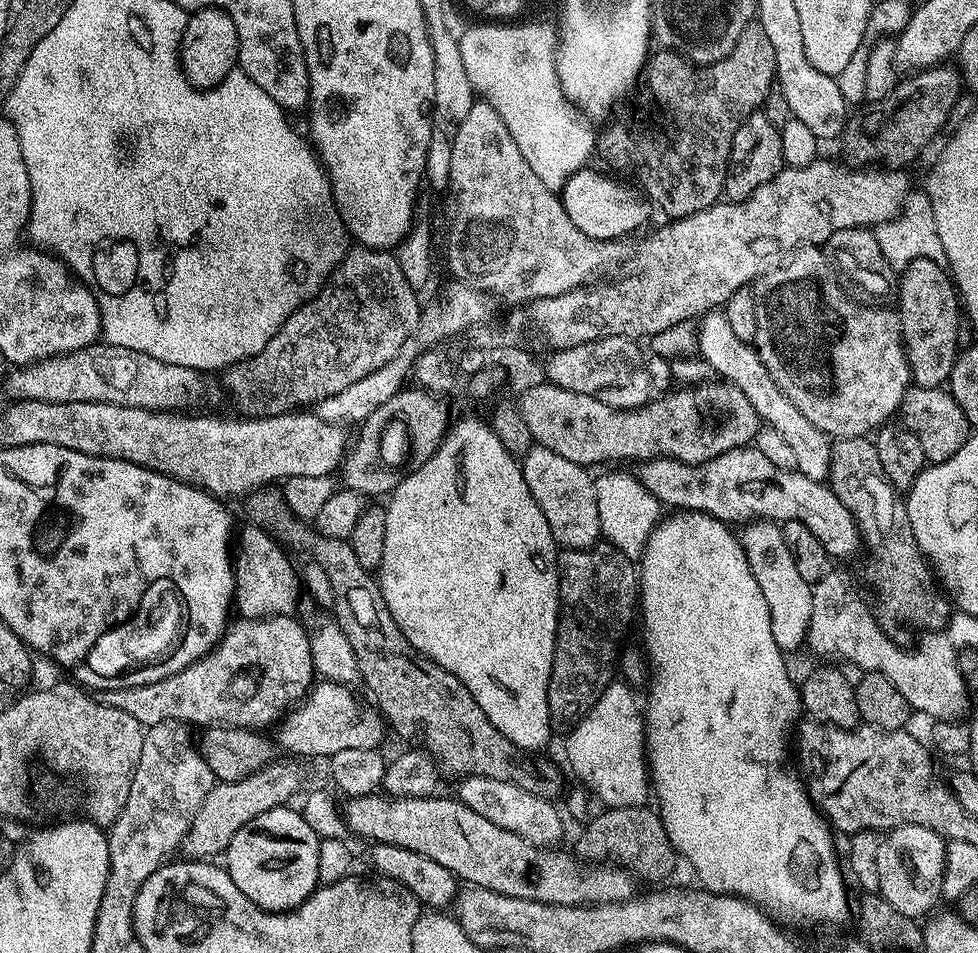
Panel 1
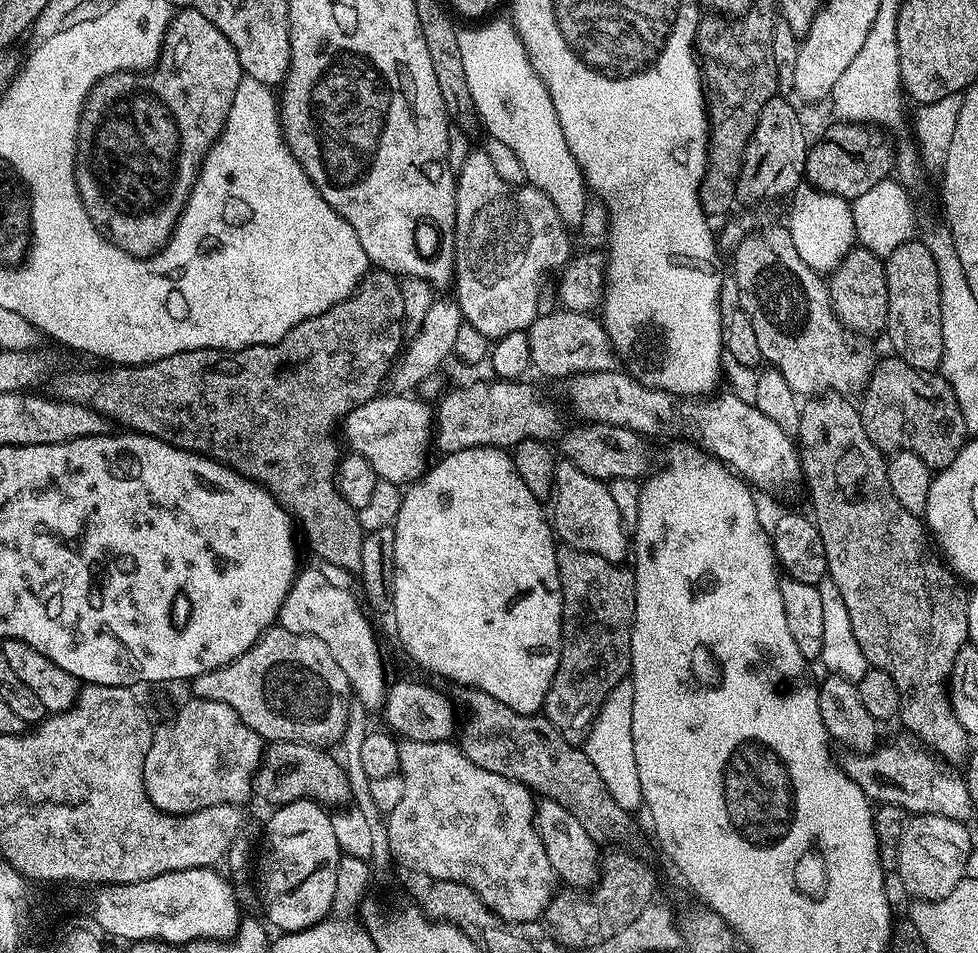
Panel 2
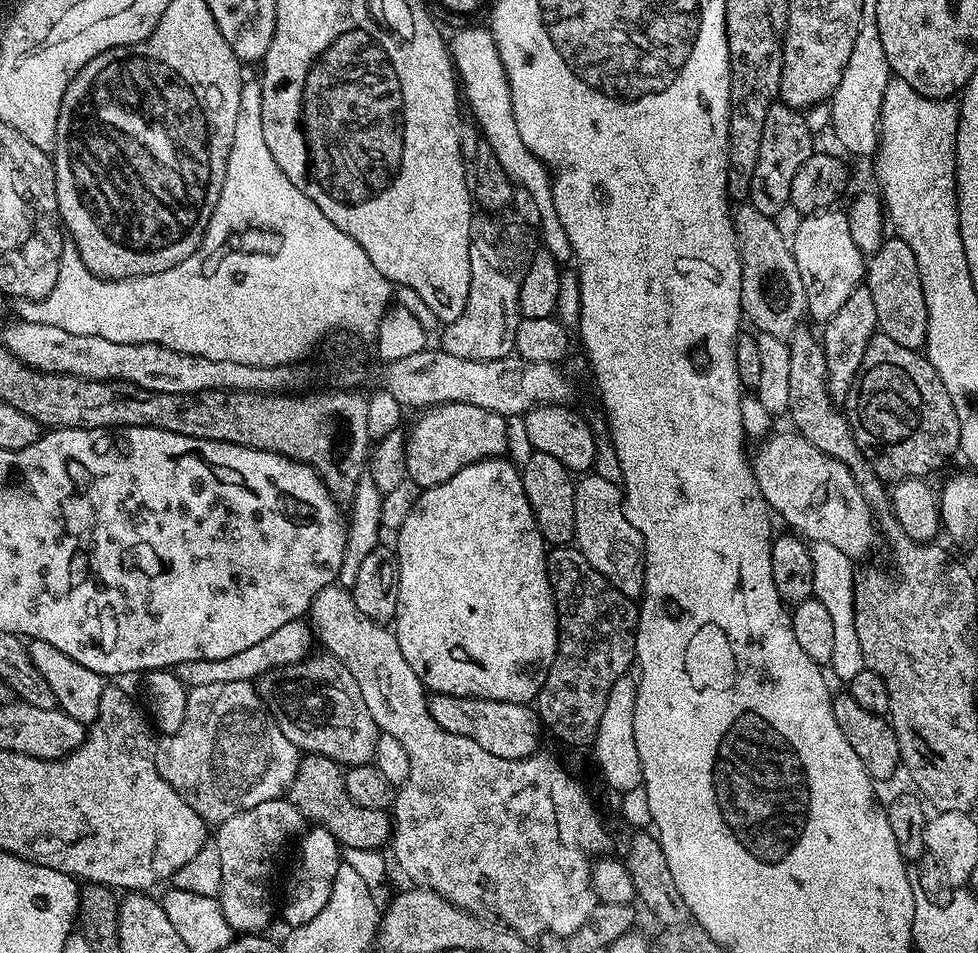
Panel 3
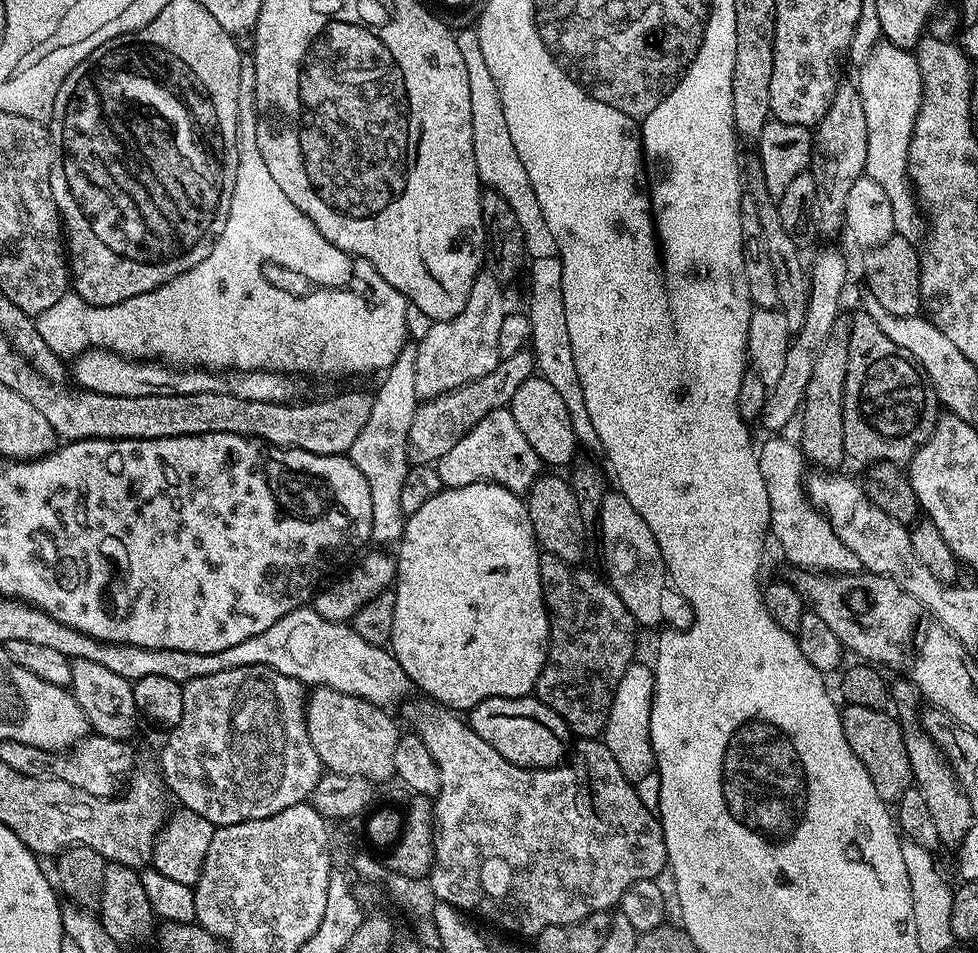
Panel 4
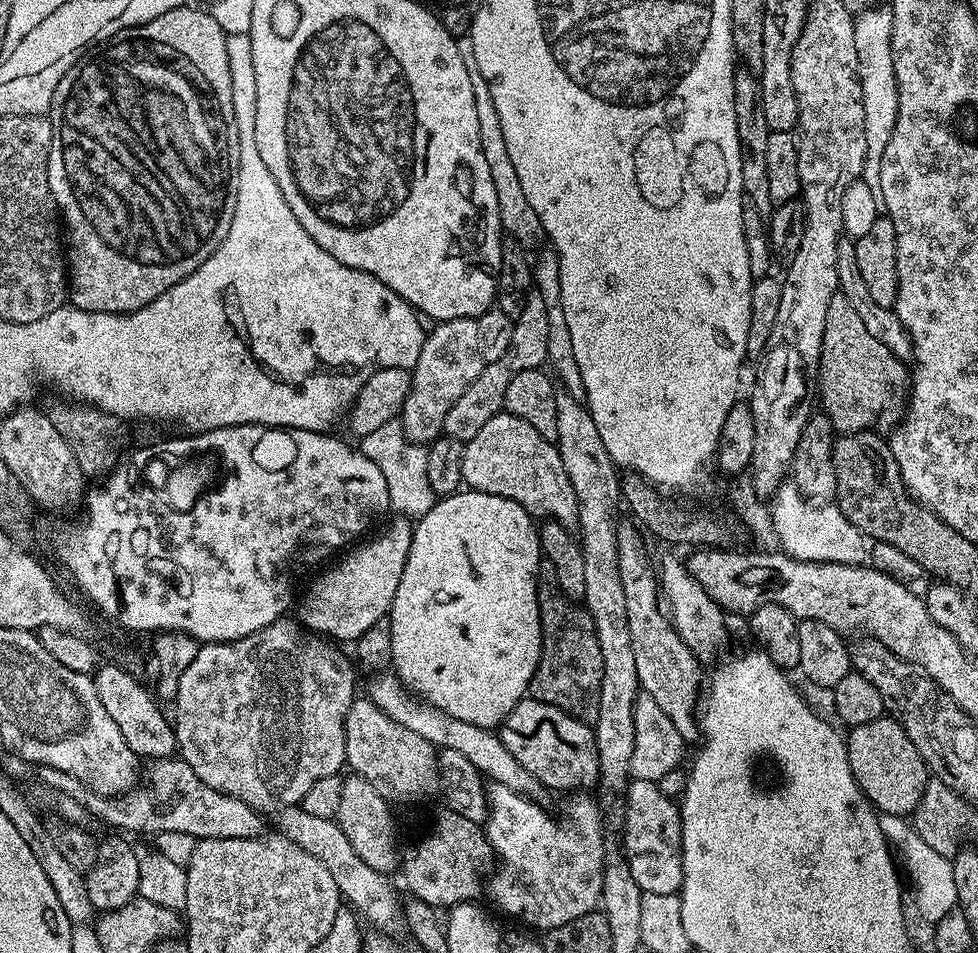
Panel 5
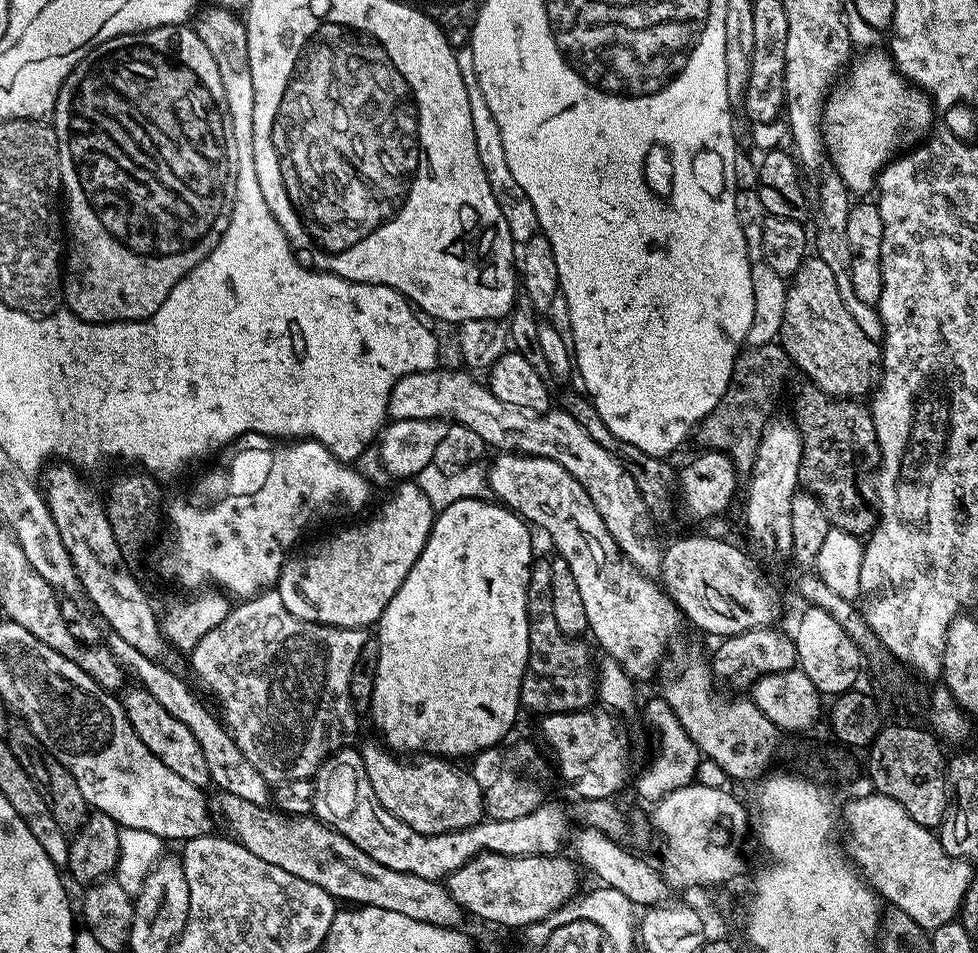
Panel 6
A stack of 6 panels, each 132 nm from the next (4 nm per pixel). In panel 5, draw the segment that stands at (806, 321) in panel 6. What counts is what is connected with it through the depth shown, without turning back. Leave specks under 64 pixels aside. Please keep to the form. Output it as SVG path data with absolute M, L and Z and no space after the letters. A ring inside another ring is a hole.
M840 292L830 298L818 365L818 396L824 399L823 415L827 416L837 433L891 433L908 410L910 368L904 364L907 363L901 357L870 335L862 317L854 311L854 306L850 306L850 298Z

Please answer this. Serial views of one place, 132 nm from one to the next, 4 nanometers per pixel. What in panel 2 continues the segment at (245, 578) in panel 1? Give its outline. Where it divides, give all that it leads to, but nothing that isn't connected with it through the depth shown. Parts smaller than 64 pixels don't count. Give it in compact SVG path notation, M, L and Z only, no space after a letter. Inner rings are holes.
M301 567L296 573L290 594L286 594L286 602L282 602L278 624L291 632L305 632L308 636L326 642L326 650L330 650L334 662L338 662L346 674L352 696L368 710L379 709L386 695L384 660L380 657L376 632L368 621L369 613L362 607L361 601L356 601L352 595L351 591L326 582L319 567Z

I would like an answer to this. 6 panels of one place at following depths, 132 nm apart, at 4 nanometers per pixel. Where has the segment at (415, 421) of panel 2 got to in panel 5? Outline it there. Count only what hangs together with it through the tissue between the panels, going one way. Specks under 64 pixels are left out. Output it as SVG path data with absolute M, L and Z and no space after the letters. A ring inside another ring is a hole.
M501 410L486 422L474 438L470 438L464 444L460 478L471 491L510 498L514 502L518 502L518 506L531 512L533 517L556 520L560 524L569 526L577 523L578 502L574 494L574 486L570 486L570 478L566 478L566 466L562 466L562 458L555 443L542 438L542 434L538 434L538 430L534 430L534 426L530 426L530 422L509 412Z

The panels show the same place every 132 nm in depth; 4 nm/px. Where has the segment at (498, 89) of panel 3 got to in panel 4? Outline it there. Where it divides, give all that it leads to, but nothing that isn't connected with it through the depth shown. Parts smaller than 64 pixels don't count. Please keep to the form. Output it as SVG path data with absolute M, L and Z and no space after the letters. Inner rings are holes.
M464 26L455 33L458 50L462 50L462 58L466 58L466 74L470 77L470 122L474 125L474 162L478 166L481 185L485 189L502 194L506 198L522 225L524 251L532 260L550 258L558 253L558 242L554 242L554 234L546 218L542 218L542 206L538 206L538 198L534 198L534 186L530 186L530 178L526 175L526 166L522 166L522 158L518 158L518 150L514 150L514 141L510 139L510 126L506 126L506 114L502 114L502 98L498 98L498 86L494 86L494 78L486 61L482 59L482 45L478 43L475 27Z

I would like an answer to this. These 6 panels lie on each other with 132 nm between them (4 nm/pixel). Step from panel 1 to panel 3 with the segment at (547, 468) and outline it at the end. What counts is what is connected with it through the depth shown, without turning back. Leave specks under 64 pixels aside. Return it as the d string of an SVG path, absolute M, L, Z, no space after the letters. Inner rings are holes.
M584 474L576 480L574 494L575 547L624 596L636 598L644 591L644 539L624 513L624 493L621 485L606 482L595 474Z

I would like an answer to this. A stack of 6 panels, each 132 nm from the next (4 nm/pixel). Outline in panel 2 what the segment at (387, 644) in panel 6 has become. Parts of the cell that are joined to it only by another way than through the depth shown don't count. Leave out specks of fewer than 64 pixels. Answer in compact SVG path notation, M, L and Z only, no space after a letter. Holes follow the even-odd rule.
M467 448L466 450L458 450L450 452L439 457L441 460L431 465L428 471L411 485L402 495L402 506L398 510L398 518L394 525L394 566L396 567L396 577L394 578L394 586L392 587L392 607L390 616L396 619L396 636L400 639L400 644L404 647L404 652L417 664L420 668L425 668L428 672L433 672L436 676L441 676L444 680L453 680L456 684L465 684L463 687L468 690L477 692L485 692L490 694L490 698L498 698L498 702L502 702L506 706L510 706L510 710L514 710L518 714L526 714L527 716L539 713L544 707L544 699L550 690L550 682L554 678L554 674L560 665L560 627L562 626L562 590L560 589L560 579L558 578L558 562L556 561L557 541L554 539L554 529L550 523L549 517L546 515L546 508L542 505L541 497L530 494L526 482L522 482L522 478L518 474L518 470L514 466L511 455L507 451L498 448Z

